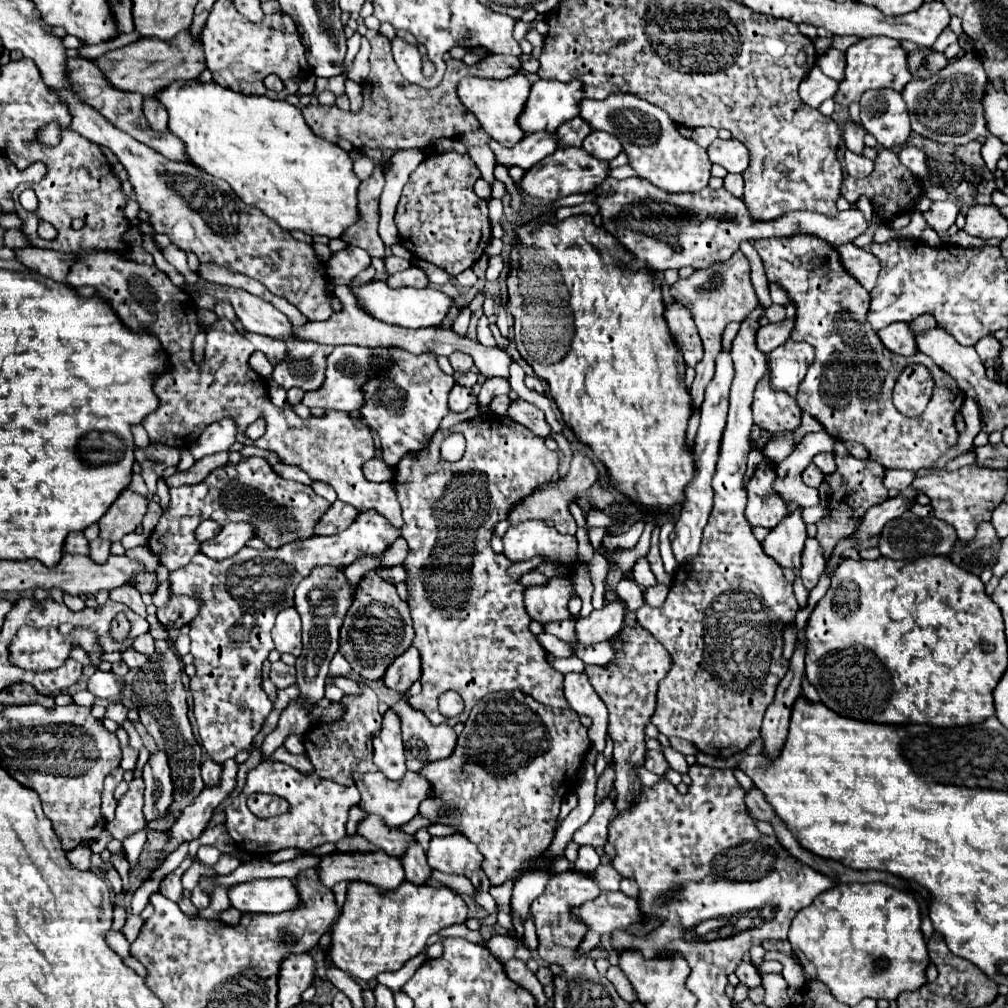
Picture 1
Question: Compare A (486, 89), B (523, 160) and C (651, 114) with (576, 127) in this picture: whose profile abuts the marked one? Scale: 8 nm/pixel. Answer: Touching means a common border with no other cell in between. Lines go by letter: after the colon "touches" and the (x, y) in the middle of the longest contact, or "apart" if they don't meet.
A: apart
B: touches (555, 141)
C: touches (586, 121)

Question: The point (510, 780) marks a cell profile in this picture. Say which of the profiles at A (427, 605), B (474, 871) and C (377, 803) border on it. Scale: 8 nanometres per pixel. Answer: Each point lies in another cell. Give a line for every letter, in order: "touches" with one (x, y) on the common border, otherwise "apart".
A: touches (513, 690)
B: touches (478, 850)
C: touches (431, 789)

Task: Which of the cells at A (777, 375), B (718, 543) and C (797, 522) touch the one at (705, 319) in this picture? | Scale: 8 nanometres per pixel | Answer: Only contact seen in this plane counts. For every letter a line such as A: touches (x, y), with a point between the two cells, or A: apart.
A: apart
B: touches (750, 313)
C: apart

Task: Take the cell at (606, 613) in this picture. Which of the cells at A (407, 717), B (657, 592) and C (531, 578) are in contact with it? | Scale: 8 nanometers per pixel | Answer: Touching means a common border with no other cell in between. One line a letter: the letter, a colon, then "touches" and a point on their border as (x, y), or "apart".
A: apart
B: apart
C: apart

